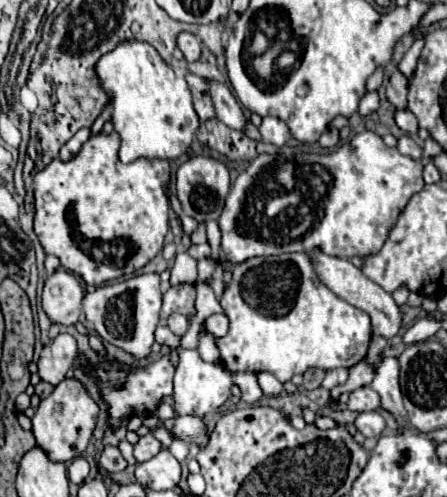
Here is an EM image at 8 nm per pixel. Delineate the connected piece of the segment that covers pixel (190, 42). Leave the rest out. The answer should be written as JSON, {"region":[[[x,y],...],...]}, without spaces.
{"region":[[[180,33],[180,35],[178,35],[178,49],[184,53],[184,59],[186,59],[186,61],[198,61],[202,43],[200,43],[200,39],[198,39],[196,35],[192,35],[192,33]]]}

